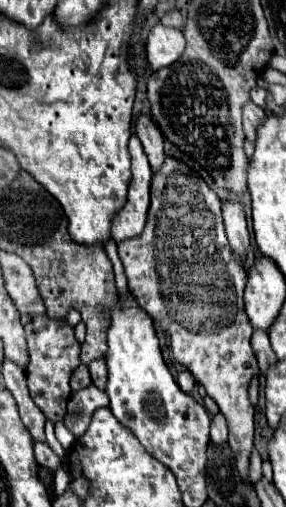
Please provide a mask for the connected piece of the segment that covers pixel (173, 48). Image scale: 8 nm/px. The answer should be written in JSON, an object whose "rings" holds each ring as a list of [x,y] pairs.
{"rings":[[[155,24],[147,36],[147,60],[151,70],[159,70],[171,66],[185,50],[183,32],[177,28],[167,28],[163,24]]]}

